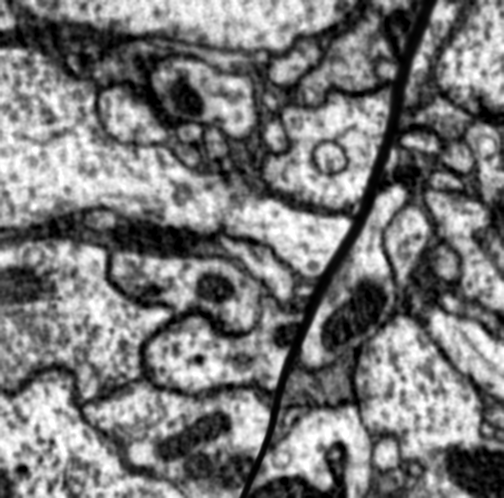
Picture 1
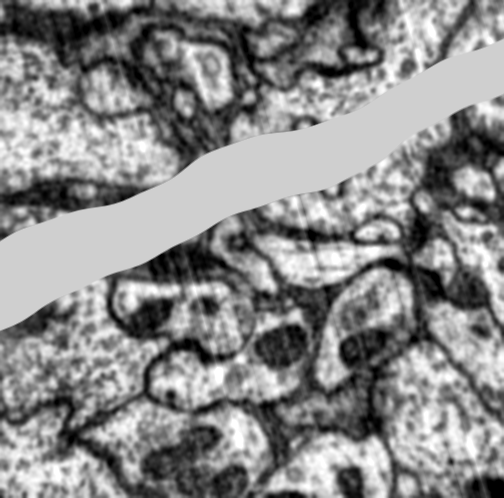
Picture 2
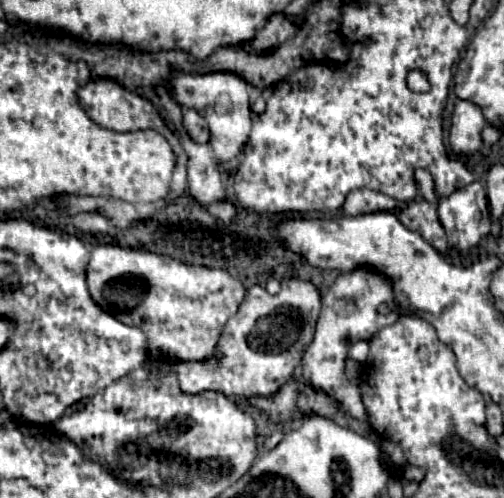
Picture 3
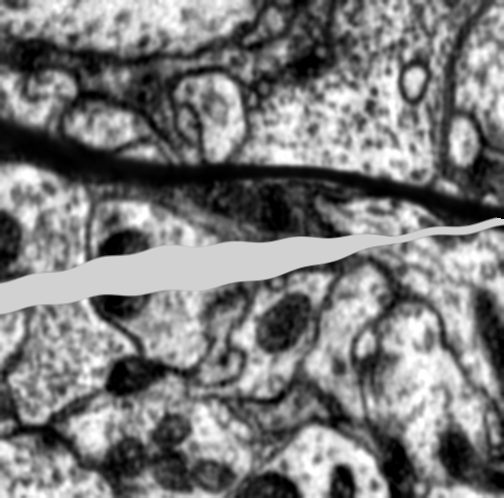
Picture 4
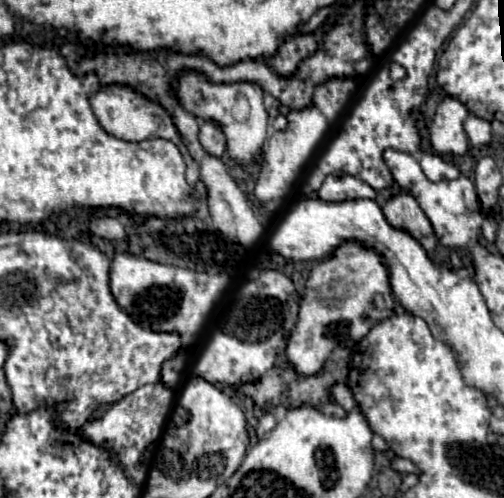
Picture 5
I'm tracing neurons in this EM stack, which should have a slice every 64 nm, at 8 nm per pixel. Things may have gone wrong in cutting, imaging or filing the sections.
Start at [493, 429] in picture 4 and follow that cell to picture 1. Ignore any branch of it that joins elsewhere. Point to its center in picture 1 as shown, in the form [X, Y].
[496, 416]

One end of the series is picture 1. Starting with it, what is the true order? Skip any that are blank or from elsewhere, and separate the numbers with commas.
1, 2, 5, 3, 4

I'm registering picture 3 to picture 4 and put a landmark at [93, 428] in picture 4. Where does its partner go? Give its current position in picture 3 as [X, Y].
[89, 429]

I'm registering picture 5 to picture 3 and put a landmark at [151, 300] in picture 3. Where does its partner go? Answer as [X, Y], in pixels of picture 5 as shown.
[179, 316]

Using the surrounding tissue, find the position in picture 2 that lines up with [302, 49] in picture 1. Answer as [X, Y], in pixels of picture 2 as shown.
[283, 38]

